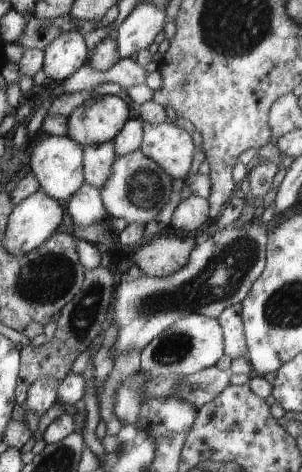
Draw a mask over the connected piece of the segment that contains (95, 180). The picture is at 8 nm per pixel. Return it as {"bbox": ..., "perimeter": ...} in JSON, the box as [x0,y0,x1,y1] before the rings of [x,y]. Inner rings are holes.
{"bbox":[82,140,117,189],"perimeter":[[[114,140],[83,146],[82,153],[84,181],[96,189],[102,189],[112,173],[112,163],[117,155]]]}

